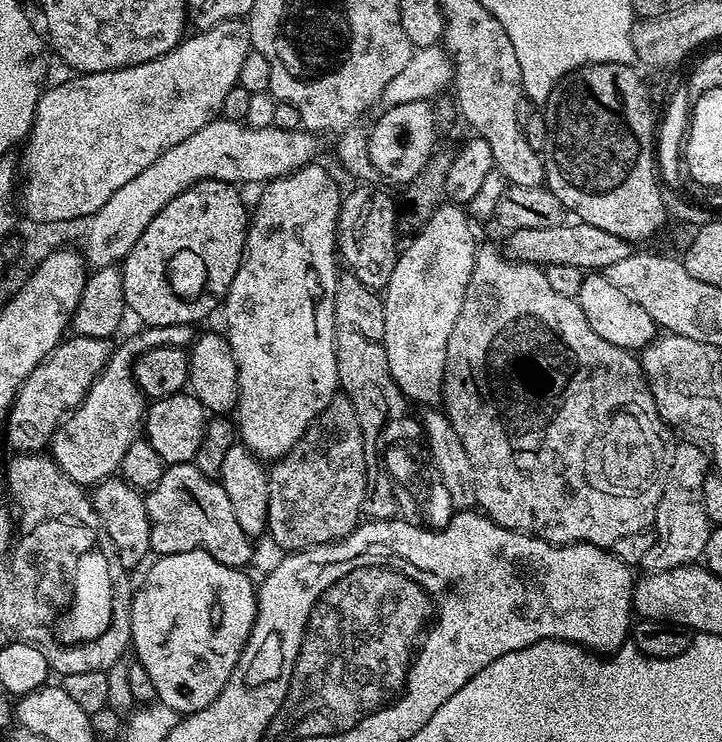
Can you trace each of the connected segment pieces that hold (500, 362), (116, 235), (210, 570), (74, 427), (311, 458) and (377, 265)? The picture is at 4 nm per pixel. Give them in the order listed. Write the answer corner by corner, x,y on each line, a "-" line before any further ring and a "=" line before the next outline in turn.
477,247
476,265
466,286
466,298
462,302
462,310
458,310
458,322
454,322
454,330
450,330
448,339
442,408
454,426
454,434
458,434
470,457
479,511
495,524
536,536
551,544
593,544
606,549
611,549
618,538
626,538
626,534
638,534
638,530
655,525
658,502
662,502
662,490
672,468
670,444
668,448
669,425
660,417
660,409
640,370
639,359
629,349
614,346
600,337
591,328
590,322
586,322
580,303
558,294
549,285
543,267
523,264
521,260
511,259
502,252
500,256
496,248
=
217,118
202,130
182,138
178,146
170,146
142,174
130,178
126,186
114,190
106,202
87,221
88,233
84,236
82,255
93,269
110,267
130,254
134,242
142,238
142,230
171,200
178,198
187,188
202,180
224,180
227,184
245,186
251,180
267,182
288,176
305,164
317,159
317,137
307,130
283,132
280,128
250,128
239,120
=
179,552
178,554
170,554
169,556
156,556
149,566
148,573
144,576
144,585
135,589
132,597
132,642
131,647
136,648
135,659
142,666
146,666
146,671
150,673
150,679
154,682
154,690
156,691
156,700
161,704
165,704
167,708
172,708
177,714
187,714
197,712
206,706
210,706
210,702
214,702
214,698
218,698
218,694
222,694
222,690
226,686
226,682
230,678
230,674
234,670
234,666
238,662
238,658
242,654
242,650
246,646
246,642
250,638
250,630
256,621
256,594
257,585
252,584
252,580
247,575
247,571
239,568
231,568
230,566
222,566
222,562
218,562
210,554
205,552
=
171,324
170,326
154,326
153,328
144,326
139,330
141,332
126,337
117,348
115,345
114,351
109,355
108,365
96,375
96,381
90,386
90,390
82,398
80,405
64,417
60,427
52,435
50,441
51,459
55,460
56,465
75,484
95,486
100,481
111,477
119,469
126,450
130,450
130,442
134,442
141,435
146,415
146,397
132,377
132,366
136,363
136,358
146,350
162,346
187,349
194,339
194,328
190,324
=
343,394
332,397
332,401
316,415
308,430
294,442
294,446
268,468
270,502
268,503
267,535
285,553
302,552
306,548
334,544
343,540
361,523
363,498
367,492
366,457
363,453
363,426
358,424
358,414
=
364,182
340,202
340,219
336,222
336,243
341,261
348,263
347,271
373,290
387,289
398,259
396,228
398,229
398,204
388,192
375,188
375,183

